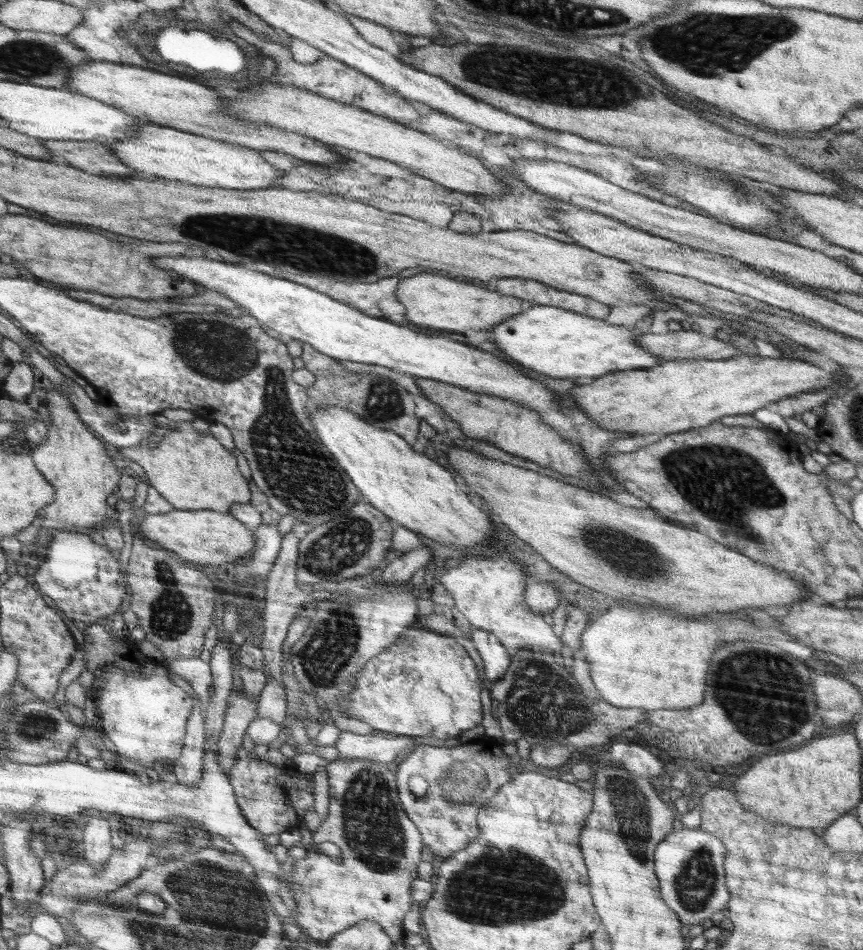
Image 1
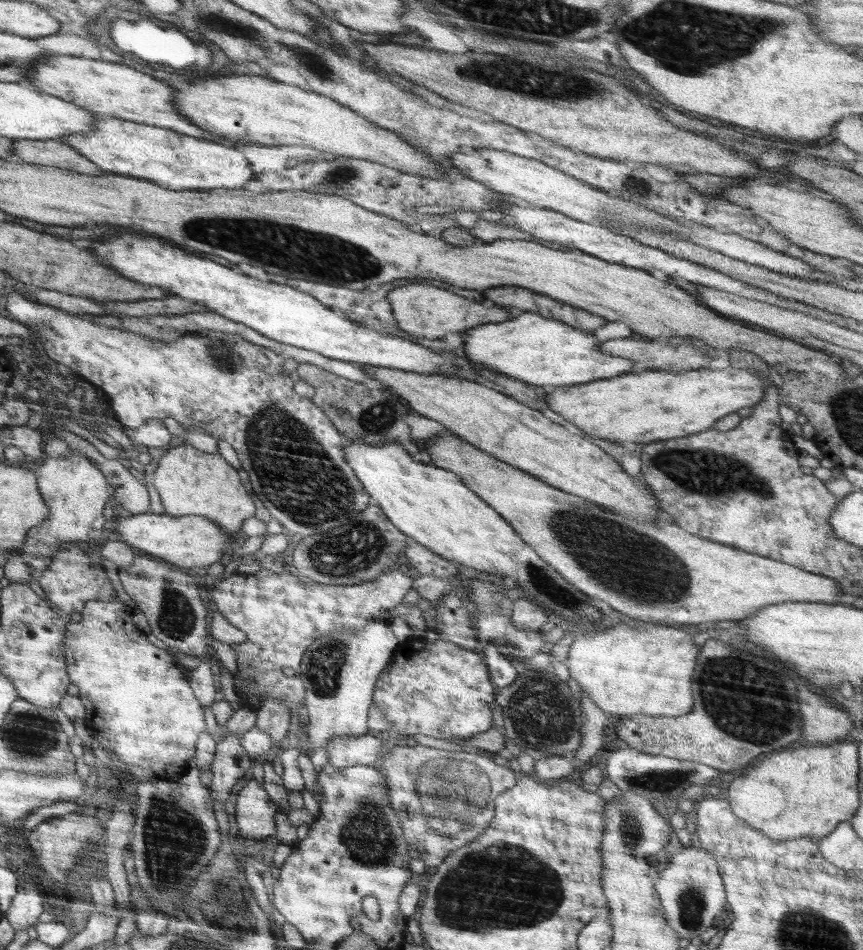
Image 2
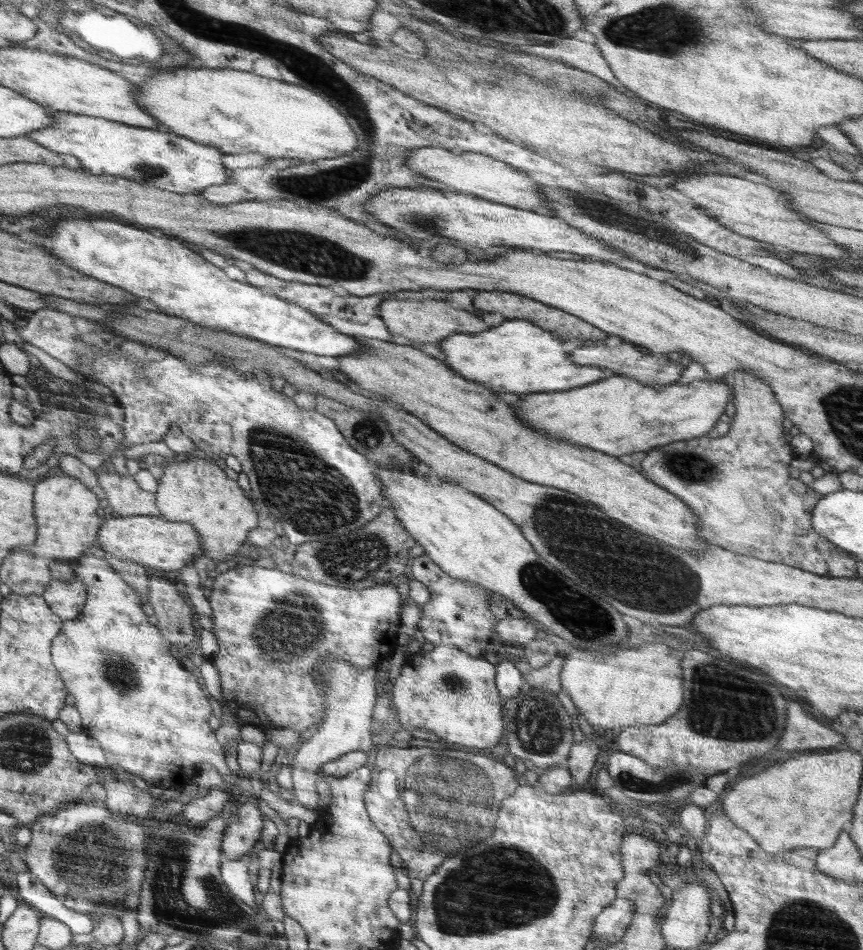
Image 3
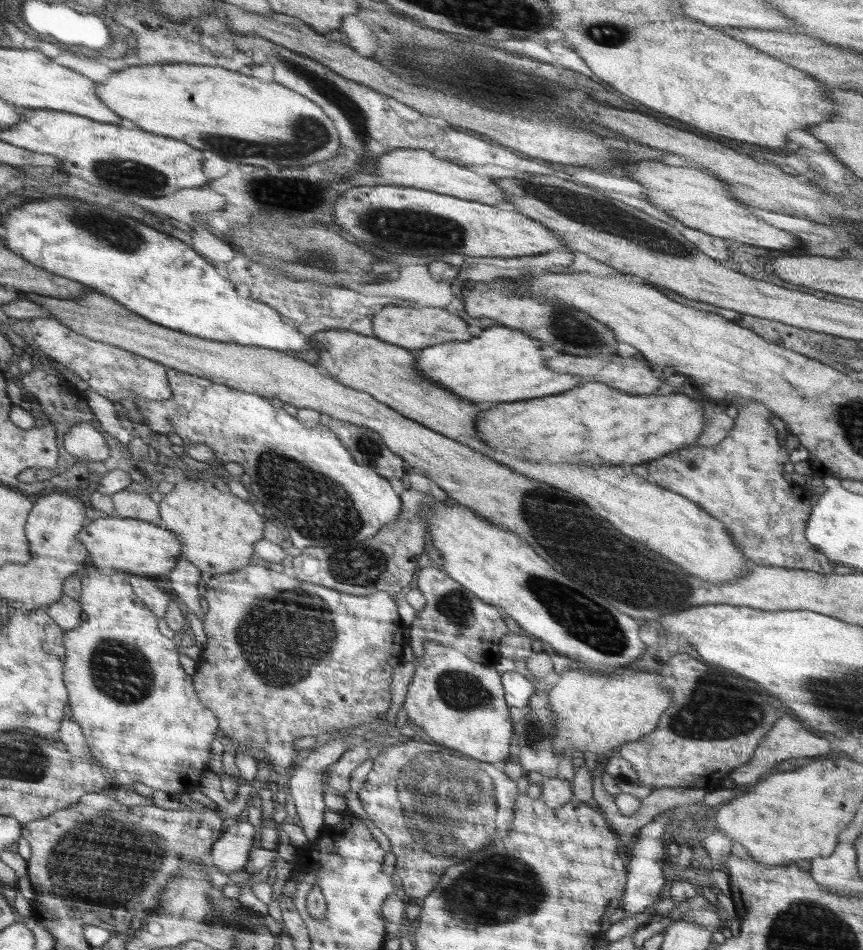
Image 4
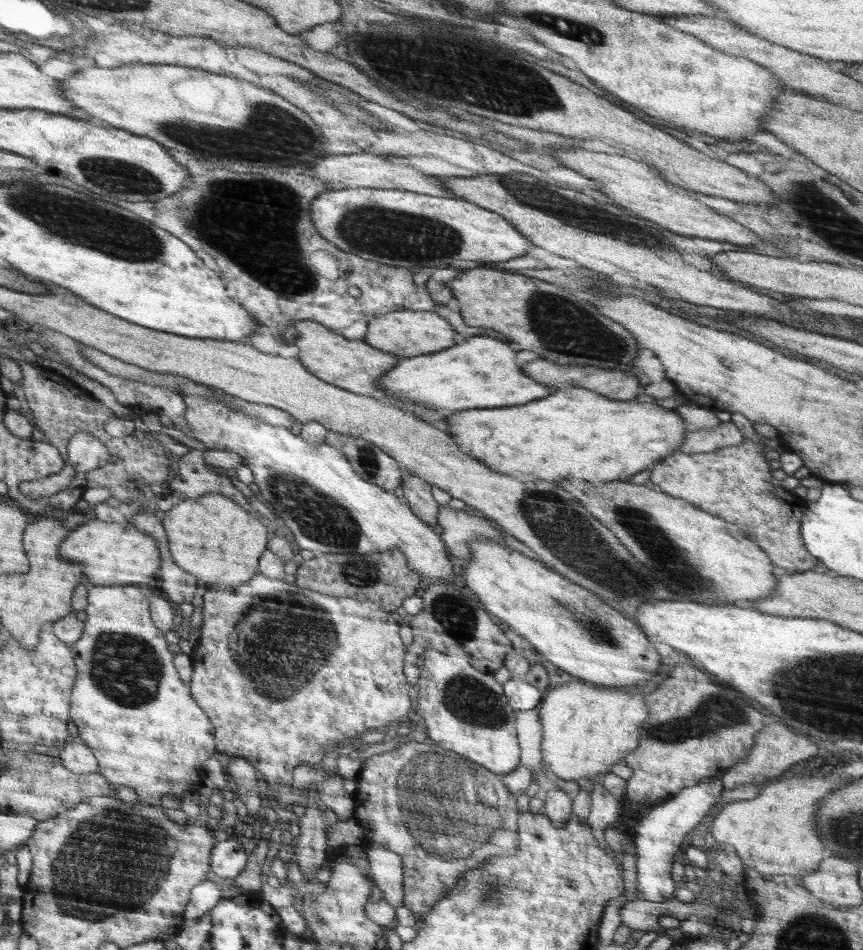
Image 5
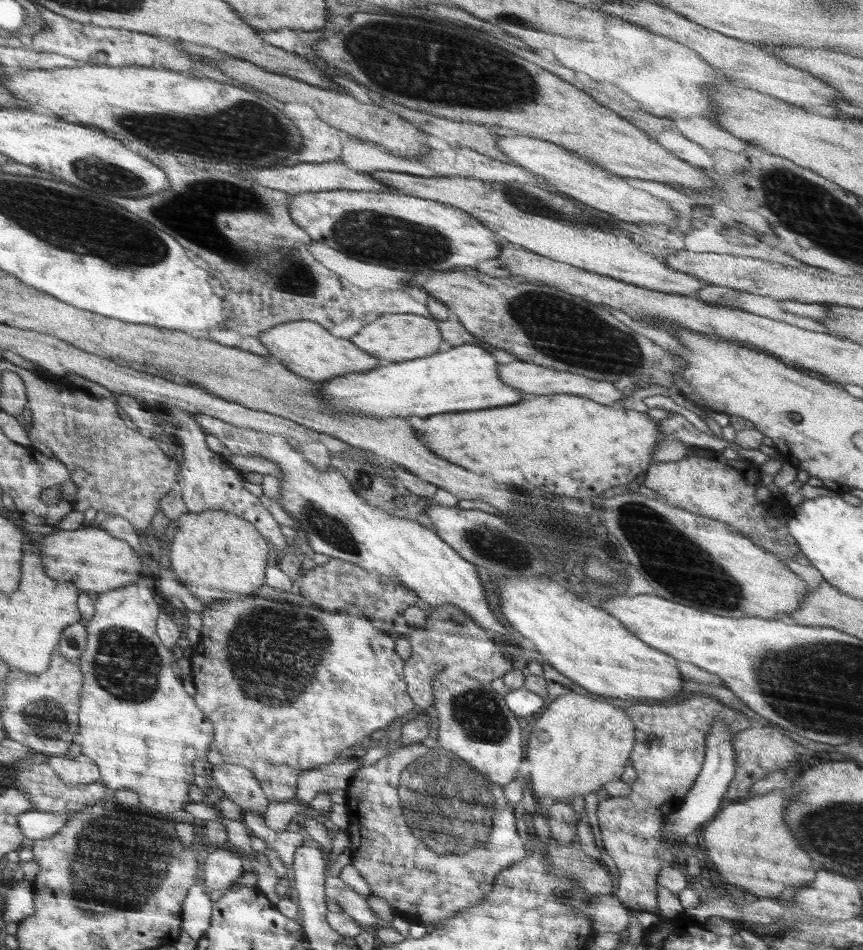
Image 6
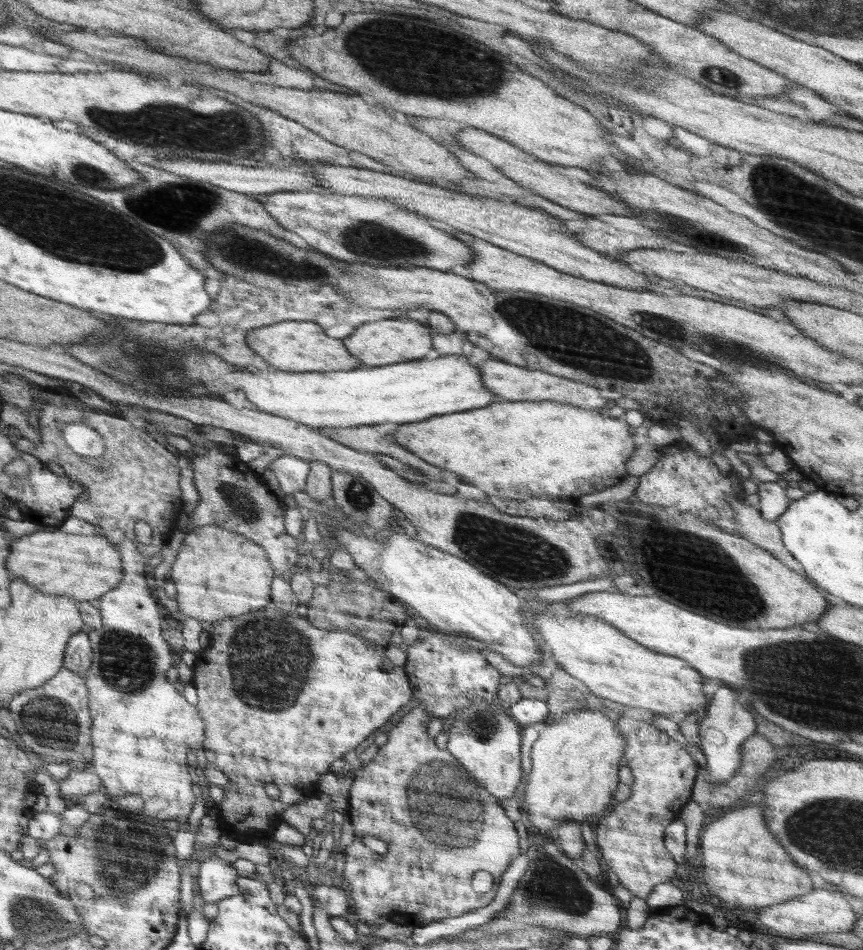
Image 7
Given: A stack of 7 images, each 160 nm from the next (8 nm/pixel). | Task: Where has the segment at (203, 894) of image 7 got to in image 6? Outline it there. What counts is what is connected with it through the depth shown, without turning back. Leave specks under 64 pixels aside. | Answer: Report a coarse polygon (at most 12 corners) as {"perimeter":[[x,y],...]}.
{"perimeter":[[229,845],[213,848],[204,864],[204,889],[227,890],[244,875]]}

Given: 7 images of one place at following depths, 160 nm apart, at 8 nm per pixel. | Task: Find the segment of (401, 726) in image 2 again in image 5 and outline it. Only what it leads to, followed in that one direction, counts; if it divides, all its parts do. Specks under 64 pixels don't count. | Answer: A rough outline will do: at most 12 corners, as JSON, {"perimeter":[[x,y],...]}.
{"perimeter":[[428,650],[416,712],[435,744],[498,775],[516,712],[492,674]]}

